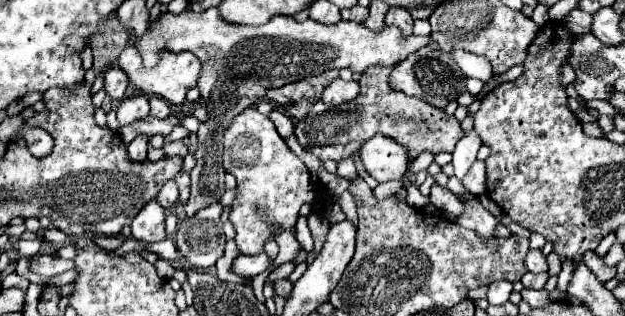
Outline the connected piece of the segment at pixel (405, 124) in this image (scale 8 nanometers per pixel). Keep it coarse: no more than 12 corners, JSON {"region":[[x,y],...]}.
{"region":[[369,67],[361,93],[317,101],[295,135],[319,161],[343,161],[383,133],[407,149],[453,153],[453,115],[397,93],[393,67]]}

